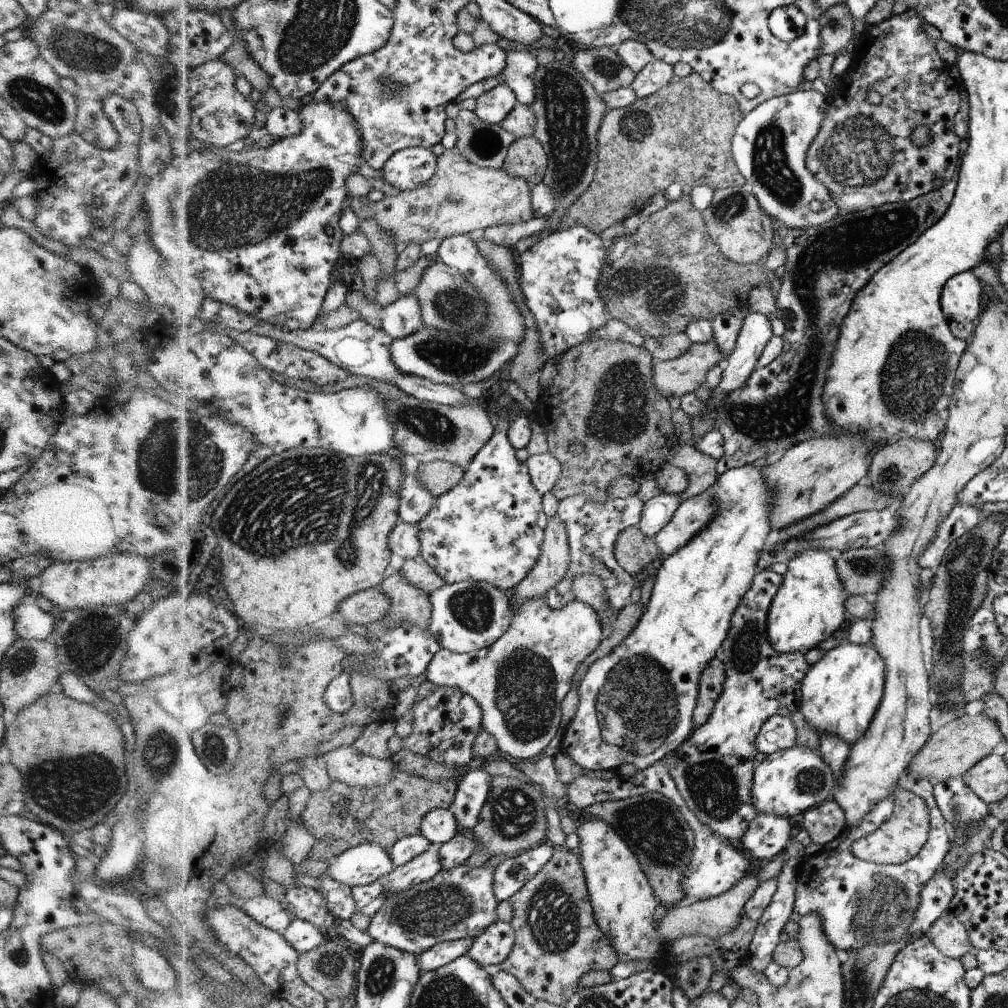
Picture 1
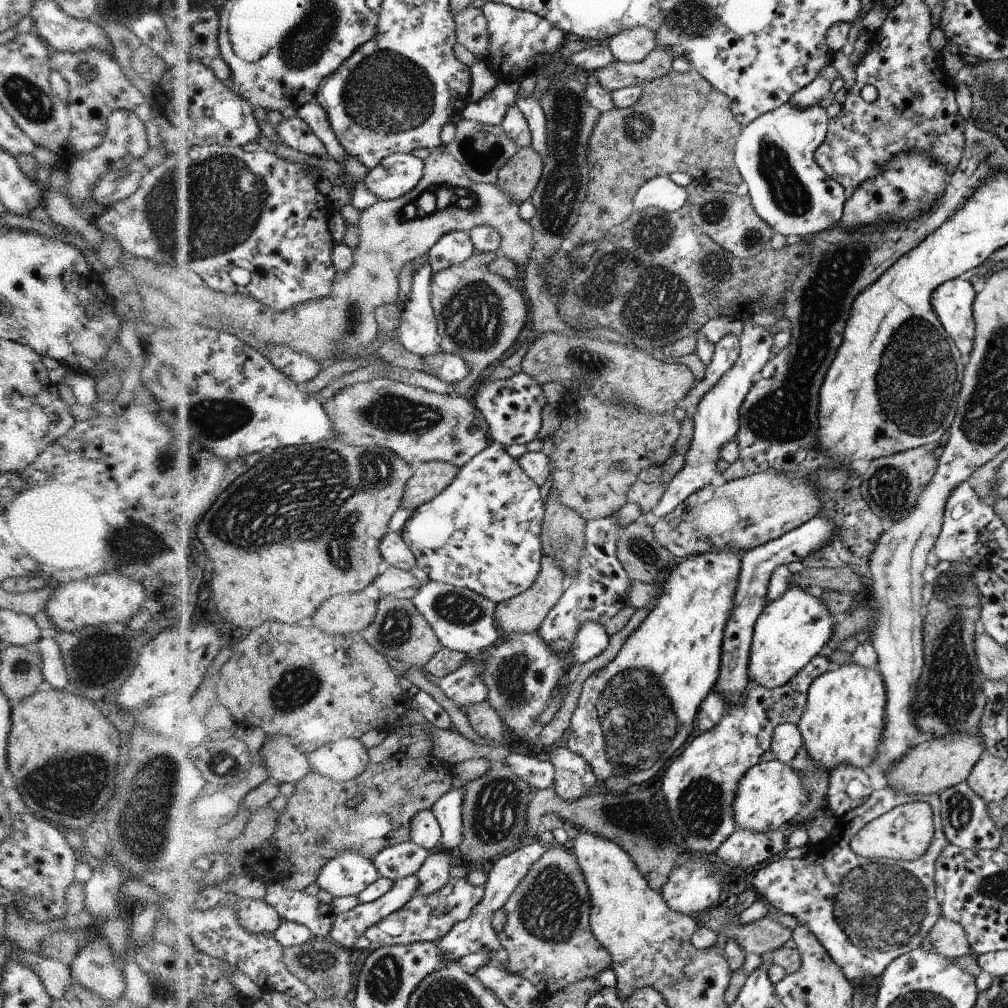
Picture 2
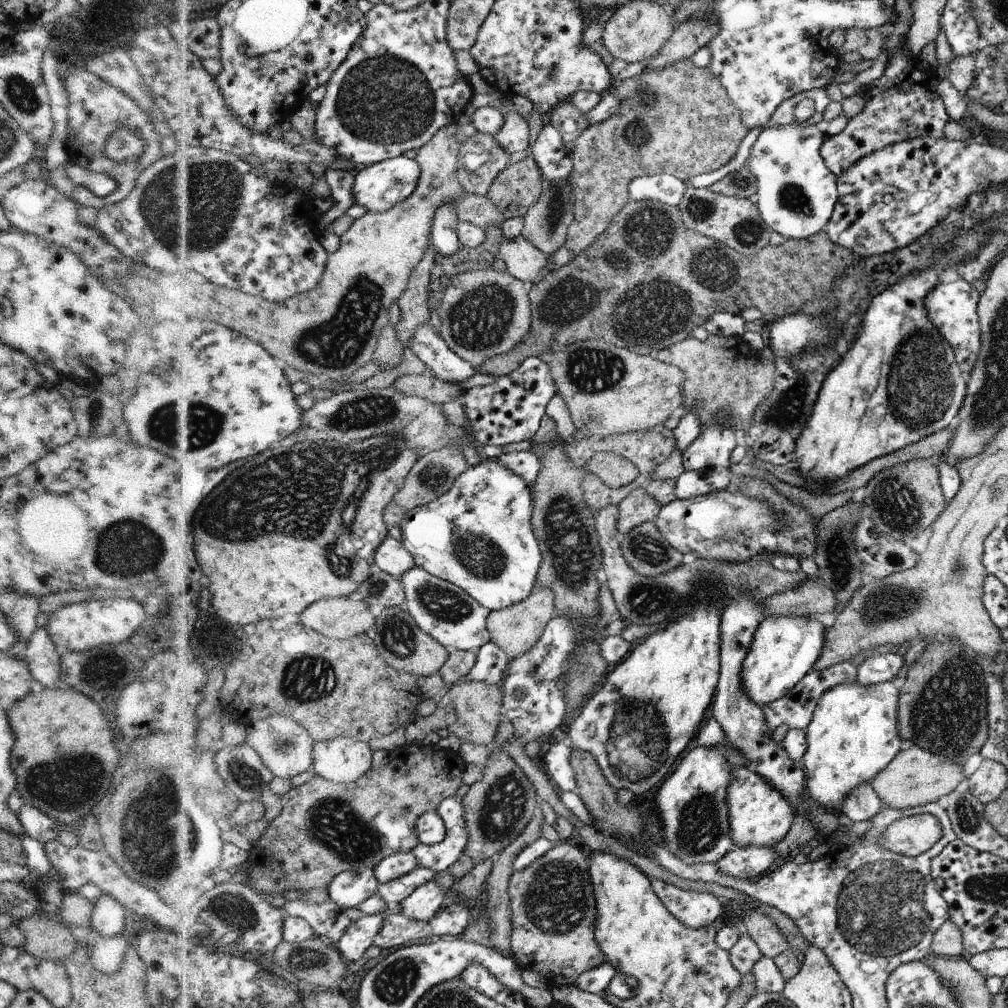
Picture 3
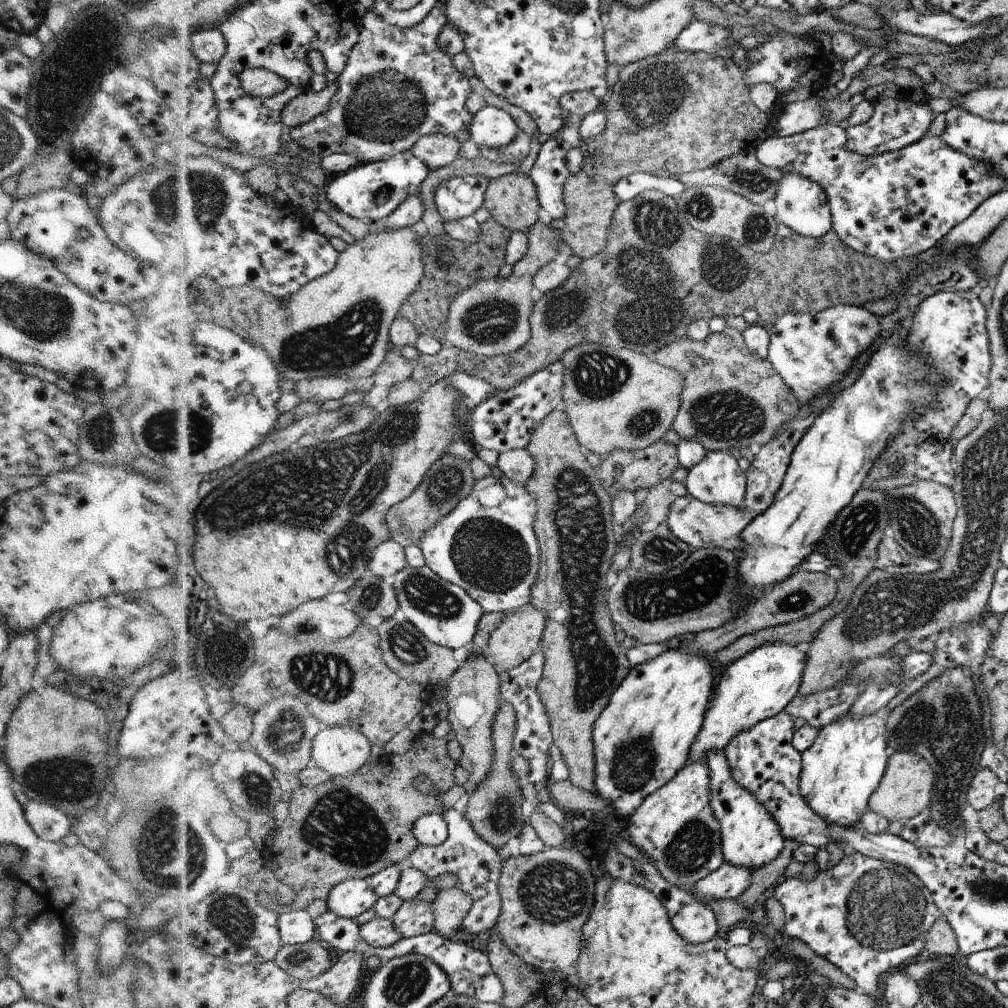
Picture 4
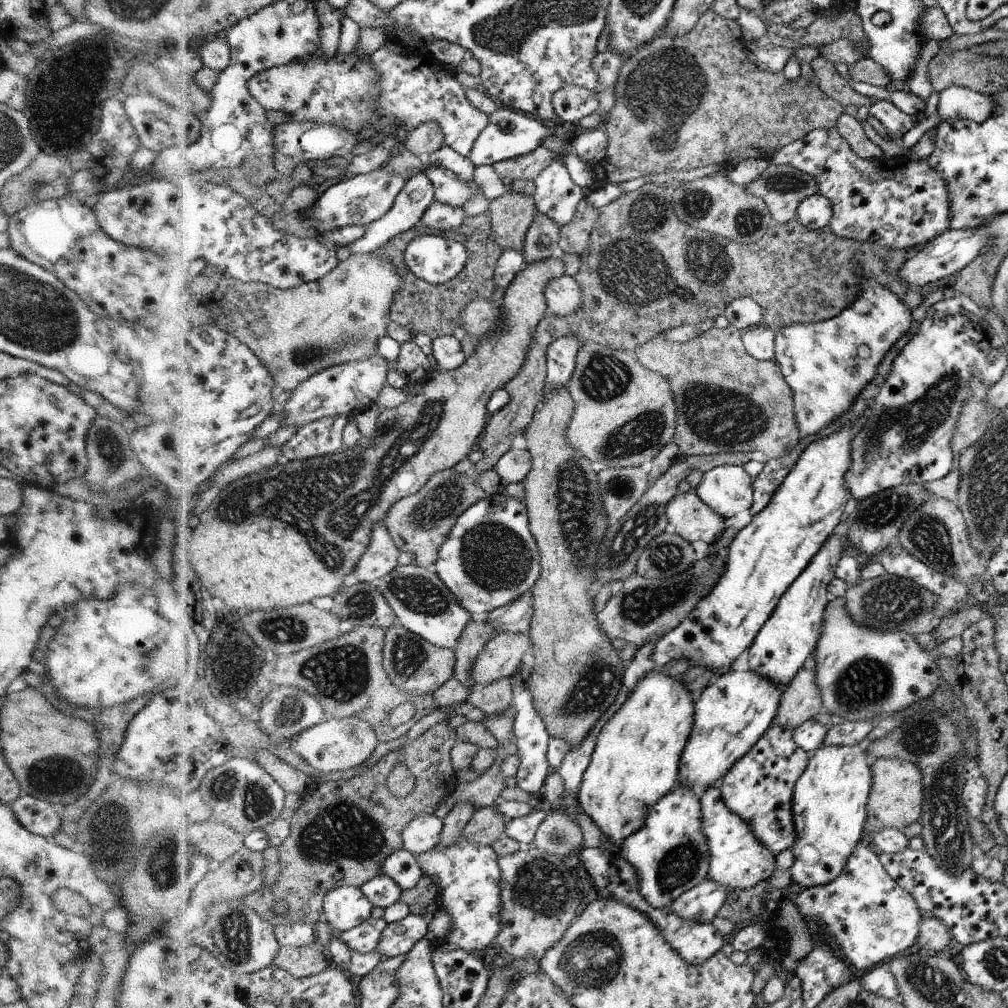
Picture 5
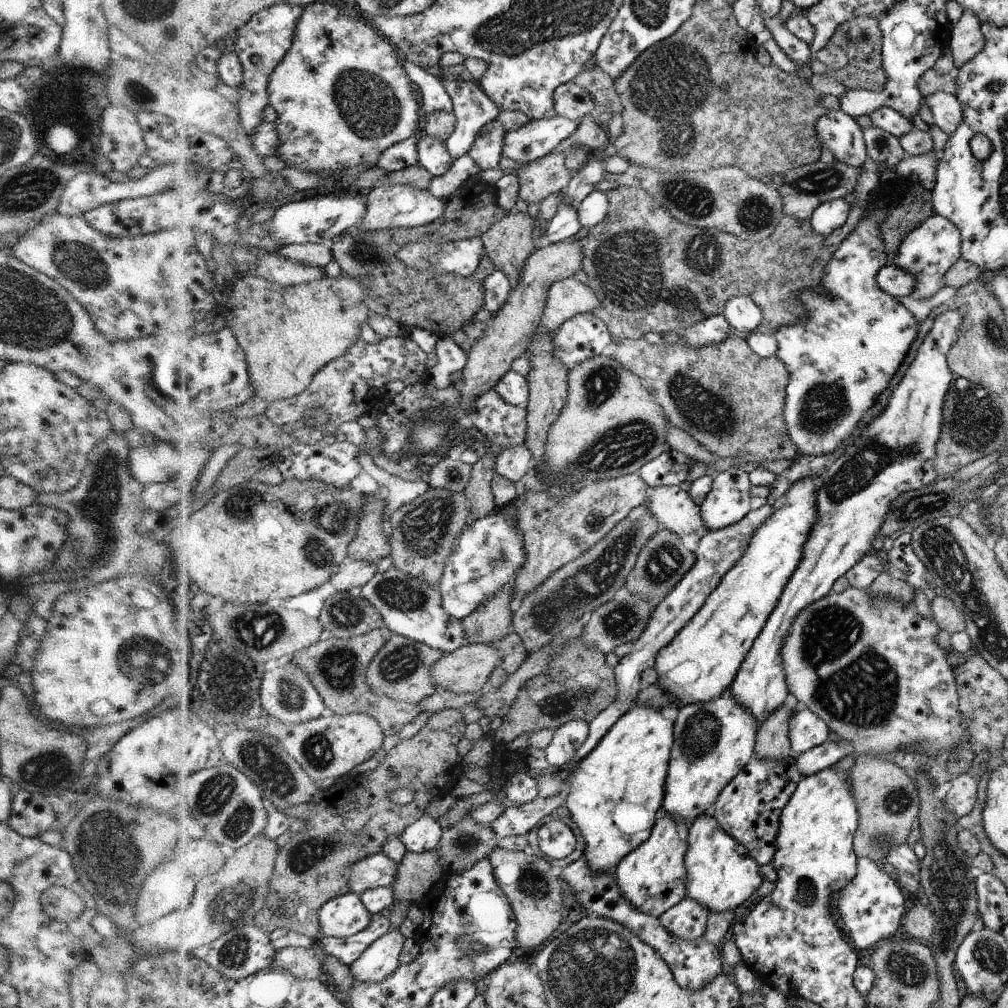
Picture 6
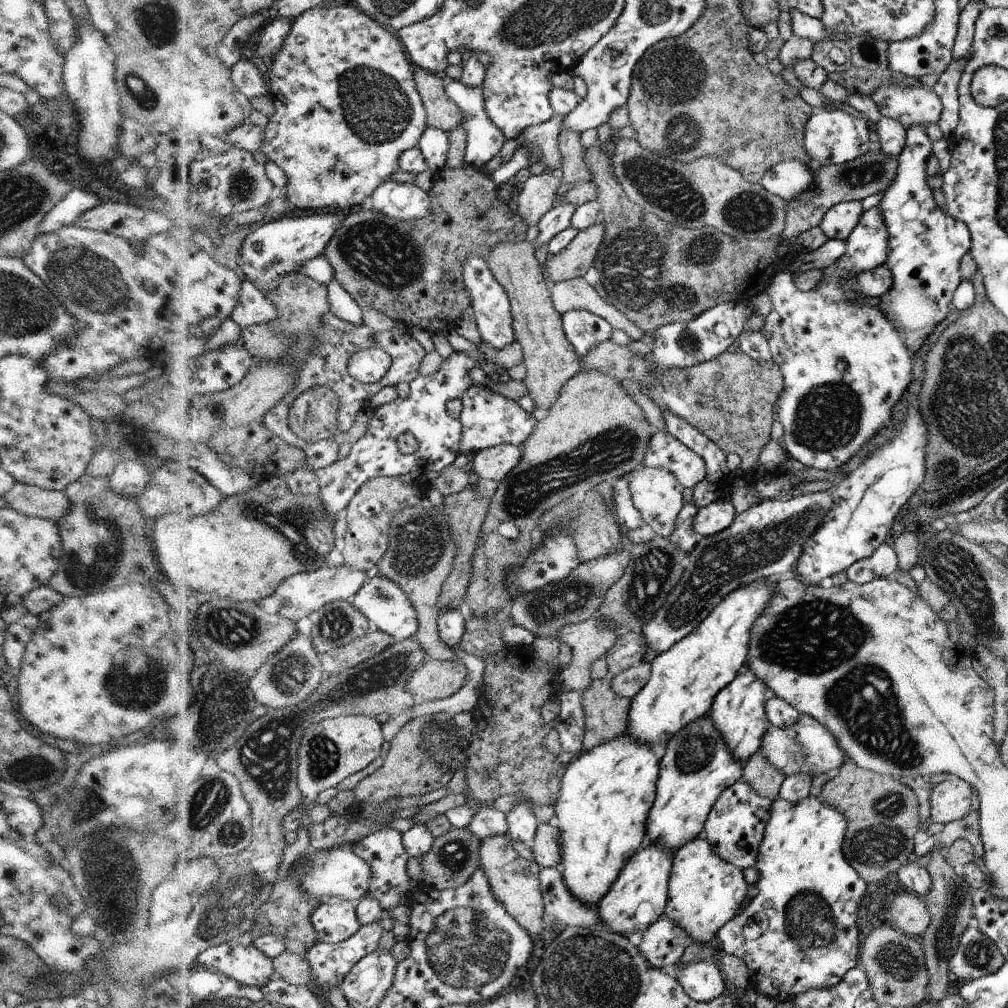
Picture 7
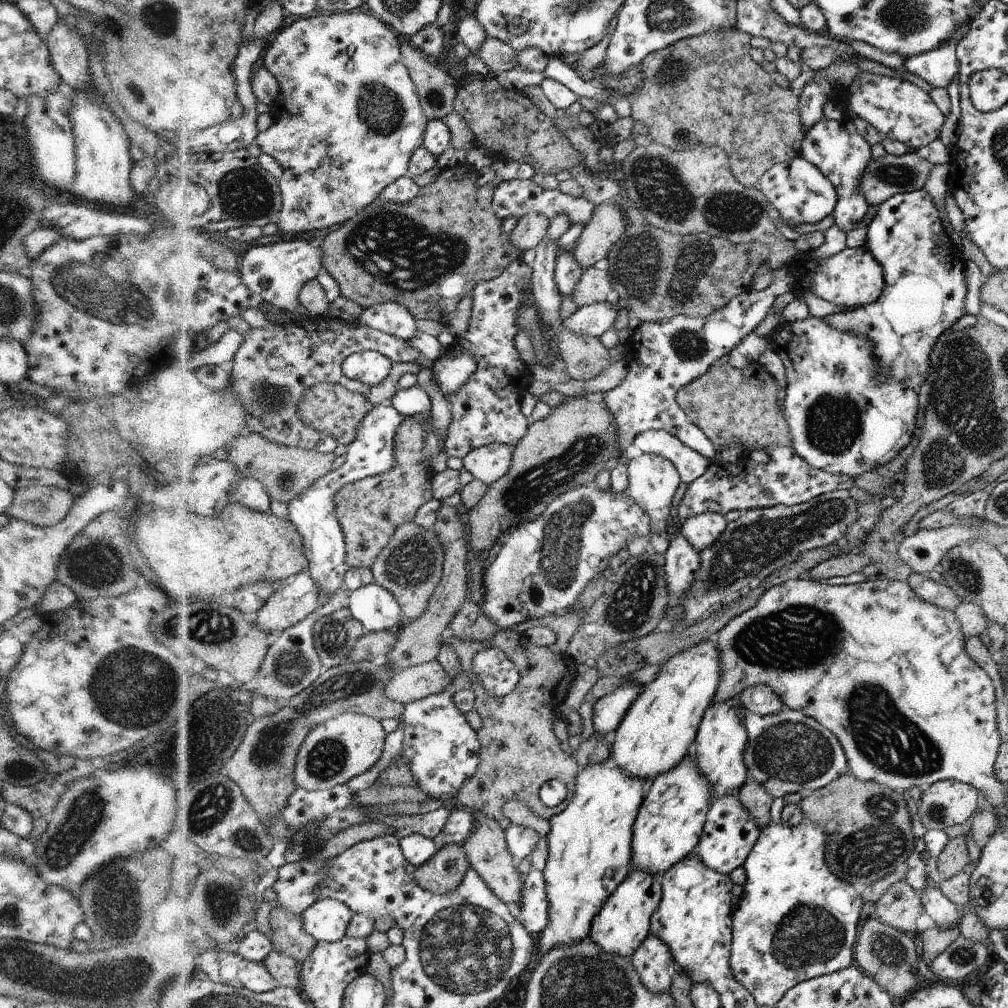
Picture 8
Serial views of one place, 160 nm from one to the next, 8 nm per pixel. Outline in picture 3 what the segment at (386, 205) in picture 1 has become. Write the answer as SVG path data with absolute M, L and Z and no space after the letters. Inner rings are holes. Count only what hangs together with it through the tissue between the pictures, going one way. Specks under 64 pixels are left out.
M469 105L466 112L461 114L461 117L457 118L456 123L446 126L445 129L438 131L432 140L428 141L426 146L423 146L419 150L419 154L416 159L419 163L421 163L423 175L421 176L421 181L416 193L410 196L408 200L397 204L392 210L383 213L369 211L366 215L359 218L352 224L349 231L342 236L343 240L341 247L334 254L330 255L329 266L326 269L325 276L322 279L319 288L315 288L308 293L302 293L300 296L291 298L289 301L283 303L277 303L258 295L254 295L254 298L250 298L250 293L244 292L244 294L242 294L242 298L238 298L238 314L242 314L242 330L246 330L246 334L254 334L254 338L252 340L257 340L261 345L264 345L266 350L269 350L285 366L285 368L292 367L299 369L300 371L312 372L322 378L331 378L338 381L346 380L348 377L352 376L354 372L358 372L360 368L364 368L366 364L370 364L370 362L375 361L375 354L377 353L382 333L386 330L387 326L390 326L390 308L392 308L392 305L395 302L398 302L398 300L402 298L402 294L409 289L414 271L418 268L418 266L420 266L420 263L424 260L424 258L426 258L426 247L430 246L431 242L431 239L428 237L432 234L432 222L434 221L436 210L438 210L438 208L442 205L454 203L457 208L458 220L475 224L477 227L483 229L490 225L502 224L504 221L504 215L497 209L496 204L494 204L492 200L490 200L486 195L468 194L462 188L460 181L457 179L457 168L459 164L458 152L460 145L454 135L458 131L459 124L471 122L471 116L476 109L477 106ZM522 235L513 241L504 238L499 248L498 258L505 262L507 271L511 275L529 287L543 276L542 271L550 264L548 256Z

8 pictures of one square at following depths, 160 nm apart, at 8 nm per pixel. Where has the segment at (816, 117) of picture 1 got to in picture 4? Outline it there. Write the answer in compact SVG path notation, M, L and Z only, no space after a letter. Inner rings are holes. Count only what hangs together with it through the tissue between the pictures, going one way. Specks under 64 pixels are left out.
M780 170L782 178L774 194L776 215L780 223L792 229L794 233L802 237L822 237L832 229L832 211L829 206L829 198L820 183L805 175L796 174L794 170Z

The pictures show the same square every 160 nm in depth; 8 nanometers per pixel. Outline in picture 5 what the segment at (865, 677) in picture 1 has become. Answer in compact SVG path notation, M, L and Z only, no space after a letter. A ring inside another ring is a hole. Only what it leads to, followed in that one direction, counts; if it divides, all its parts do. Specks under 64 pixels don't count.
M867 741L854 744L854 746L820 746L814 753L810 754L810 770L806 770L806 774L802 774L802 782L798 782L798 790L794 790L794 814L798 814L798 834L802 834L800 841L794 842L789 850L794 854L794 864L790 868L790 876L792 876L791 884L798 884L802 888L812 888L812 886L821 886L833 882L836 878L841 877L845 871L845 867L849 863L856 846L859 846L859 841L862 841L864 836L865 826L868 822L868 804L869 796L873 790L873 766L872 761L868 757L866 750Z

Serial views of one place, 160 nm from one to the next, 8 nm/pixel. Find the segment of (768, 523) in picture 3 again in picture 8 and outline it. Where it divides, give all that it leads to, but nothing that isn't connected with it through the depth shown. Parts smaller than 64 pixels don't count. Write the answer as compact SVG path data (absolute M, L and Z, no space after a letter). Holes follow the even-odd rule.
M642 453L641 456L628 461L627 477L629 483L626 493L638 503L638 506L649 512L649 517L652 519L652 534L668 534L666 520L668 520L668 516L675 514L672 498L674 498L678 484L681 482L681 475L677 467L673 462L670 462L670 459L661 457L659 454Z

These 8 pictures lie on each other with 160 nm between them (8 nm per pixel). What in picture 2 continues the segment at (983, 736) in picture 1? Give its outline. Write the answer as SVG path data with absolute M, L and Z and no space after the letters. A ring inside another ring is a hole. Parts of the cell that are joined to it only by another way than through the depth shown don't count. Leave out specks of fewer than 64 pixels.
M962 733L948 740L942 737L918 743L913 748L909 748L908 753L886 772L887 786L904 794L938 795L951 786L966 782L973 766L985 755L984 750L984 739L980 734L971 736Z

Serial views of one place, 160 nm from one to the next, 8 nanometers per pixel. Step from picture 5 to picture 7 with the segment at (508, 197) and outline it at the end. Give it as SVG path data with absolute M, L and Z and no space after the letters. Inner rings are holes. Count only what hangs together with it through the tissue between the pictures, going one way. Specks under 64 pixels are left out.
M526 240L500 242L488 254L487 262L497 282L509 294L515 341L522 346L524 354L522 363L527 370L523 381L528 389L528 396L534 400L534 408L537 410L548 409L557 403L570 378L580 371L578 366L580 356L574 350L573 344L566 339L564 320L560 320L560 314L552 306L553 300L550 300L550 292L544 284L542 268L534 256L534 246L533 242Z

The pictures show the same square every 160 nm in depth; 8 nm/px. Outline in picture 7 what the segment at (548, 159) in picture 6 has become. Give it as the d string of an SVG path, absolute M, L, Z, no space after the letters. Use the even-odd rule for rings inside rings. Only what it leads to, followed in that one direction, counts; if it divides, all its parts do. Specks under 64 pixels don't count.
M544 171L540 176L531 175L524 182L517 197L517 212L527 226L537 226L540 218L556 204L557 190L561 184L562 178L552 176L550 171Z

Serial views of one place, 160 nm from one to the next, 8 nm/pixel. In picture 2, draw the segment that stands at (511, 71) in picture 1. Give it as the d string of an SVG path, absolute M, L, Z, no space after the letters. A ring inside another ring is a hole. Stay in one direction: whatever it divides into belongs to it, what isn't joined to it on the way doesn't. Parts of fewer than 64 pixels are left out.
M532 96L517 100L516 103L529 124L532 148L540 153L542 158L546 157L549 151L546 128L547 120L541 104Z

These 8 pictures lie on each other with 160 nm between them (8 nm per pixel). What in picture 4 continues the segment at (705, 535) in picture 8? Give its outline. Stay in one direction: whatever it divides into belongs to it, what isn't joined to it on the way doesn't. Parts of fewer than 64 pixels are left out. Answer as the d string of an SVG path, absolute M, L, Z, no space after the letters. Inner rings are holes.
M707 451L702 462L688 470L685 491L709 504L740 507L746 496L746 474L729 451Z

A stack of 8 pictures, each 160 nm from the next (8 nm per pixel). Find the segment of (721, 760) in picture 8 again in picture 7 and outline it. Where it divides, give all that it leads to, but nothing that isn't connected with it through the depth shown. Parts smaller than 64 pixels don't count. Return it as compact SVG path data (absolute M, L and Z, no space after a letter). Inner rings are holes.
M748 661L745 662L745 666L746 668L737 674L734 681L730 682L730 685L726 686L726 689L723 689L717 695L716 700L713 702L713 707L709 711L710 718L714 720L714 726L721 731L722 740L728 744L730 750L741 759L743 764L761 749L762 741L771 725L767 712L767 703L769 702L769 696L772 696L772 693L769 691L769 686L764 683L764 680L758 678L752 670L748 670Z

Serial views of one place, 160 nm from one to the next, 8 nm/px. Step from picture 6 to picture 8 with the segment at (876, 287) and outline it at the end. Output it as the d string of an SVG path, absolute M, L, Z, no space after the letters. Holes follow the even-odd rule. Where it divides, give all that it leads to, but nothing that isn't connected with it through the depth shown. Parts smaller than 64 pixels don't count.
M808 316L802 321L789 322L788 324L779 324L770 332L772 340L767 344L772 348L773 352L777 352L783 361L786 374L786 396L783 402L785 410L786 422L789 422L789 429L793 435L793 447L797 450L802 458L806 459L814 468L820 470L831 471L834 474L843 474L851 477L860 476L864 472L873 471L878 466L888 464L890 460L894 460L898 456L898 452L910 444L914 428L916 428L916 414L918 414L918 396L912 388L904 388L903 383L899 383L896 379L892 382L892 375L886 375L881 368L881 363L873 356L873 342L866 339L865 335L854 335L853 331L837 331L825 322L825 318L813 318Z

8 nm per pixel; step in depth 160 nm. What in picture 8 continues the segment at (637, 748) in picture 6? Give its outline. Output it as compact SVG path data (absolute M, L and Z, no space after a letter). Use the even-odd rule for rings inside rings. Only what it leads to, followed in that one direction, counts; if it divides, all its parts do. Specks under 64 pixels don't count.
M610 755L605 762L586 764L574 782L574 794L566 809L549 820L548 859L544 872L548 896L548 926L540 934L540 952L576 944L589 936L594 917L629 876L634 866L633 826L648 791L646 778L626 774Z

